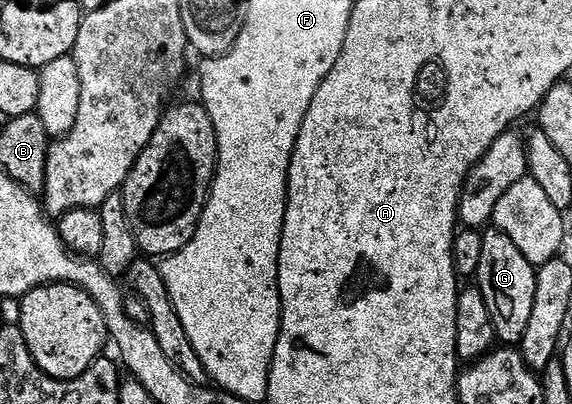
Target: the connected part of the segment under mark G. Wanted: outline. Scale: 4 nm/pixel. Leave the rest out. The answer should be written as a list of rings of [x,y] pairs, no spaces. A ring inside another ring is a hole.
[[[492,228],[483,235],[482,238],[482,258],[478,273],[478,285],[482,296],[486,296],[486,308],[490,308],[490,320],[494,320],[494,328],[496,329],[497,339],[504,344],[519,343],[520,337],[526,332],[526,324],[530,321],[530,311],[534,309],[534,288],[536,287],[537,267],[530,264],[530,260],[526,260],[526,256],[522,256],[522,252],[518,252],[518,248],[514,248],[514,240],[510,240],[510,236],[506,236],[502,231]]]

